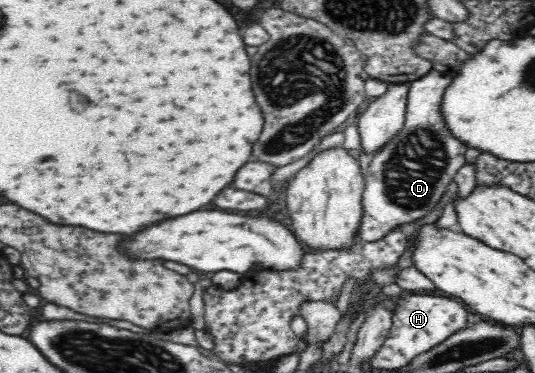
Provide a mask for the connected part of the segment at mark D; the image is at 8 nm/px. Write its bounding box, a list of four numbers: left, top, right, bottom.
[356,70,467,242]

